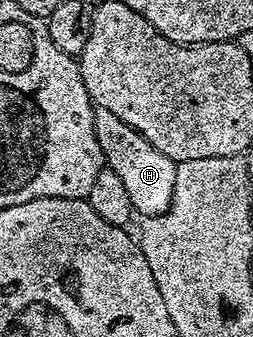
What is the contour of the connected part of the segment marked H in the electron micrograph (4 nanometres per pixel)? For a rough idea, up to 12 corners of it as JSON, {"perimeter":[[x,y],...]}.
{"perimeter":[[108,108],[96,138],[132,200],[155,218],[172,204],[176,164]]}

